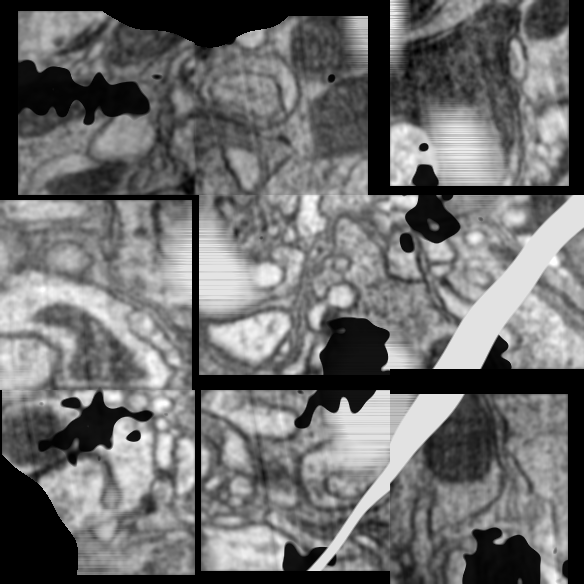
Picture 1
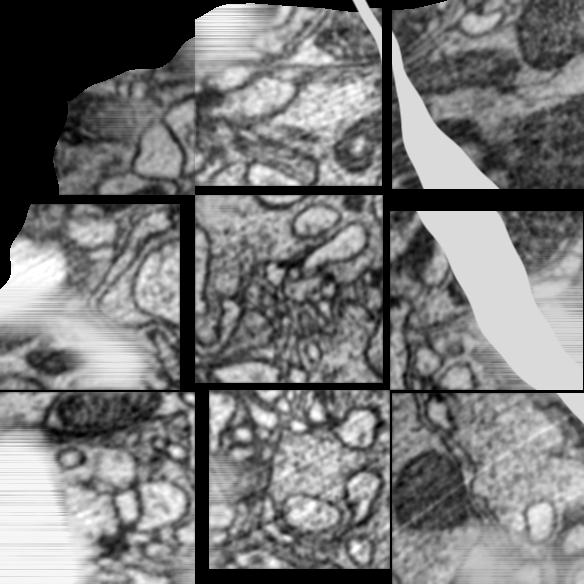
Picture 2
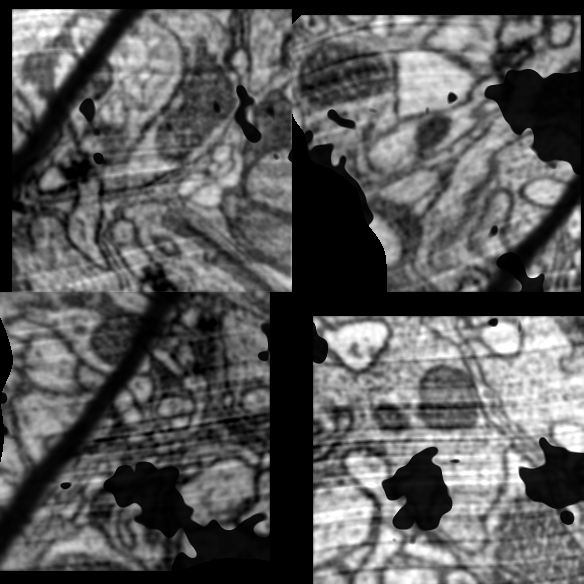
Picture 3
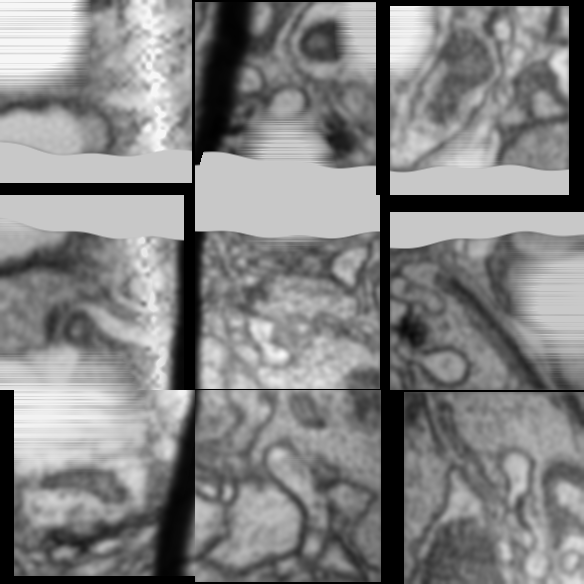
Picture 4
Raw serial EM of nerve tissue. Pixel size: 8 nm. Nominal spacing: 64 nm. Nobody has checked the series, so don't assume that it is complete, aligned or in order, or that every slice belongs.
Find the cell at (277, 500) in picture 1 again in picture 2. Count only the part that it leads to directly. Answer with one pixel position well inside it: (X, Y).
(268, 523)

